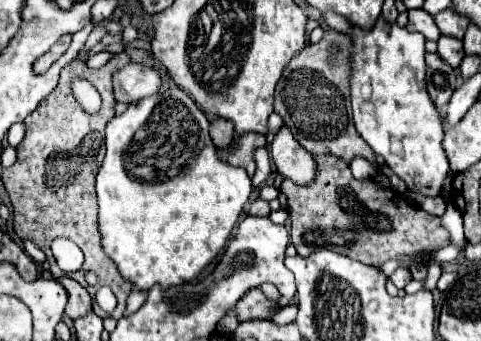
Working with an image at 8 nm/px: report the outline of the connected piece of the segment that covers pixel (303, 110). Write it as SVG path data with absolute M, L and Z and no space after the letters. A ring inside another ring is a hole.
M330 30L316 44L308 44L290 60L284 68L282 78L276 84L276 104L274 110L284 118L284 124L290 128L294 138L306 148L310 154L334 154L350 162L354 156L368 158L378 172L384 172L390 178L394 190L404 192L406 184L386 166L378 166L374 162L374 152L370 146L358 136L352 116L350 116L350 36ZM332 50L336 50L336 58L332 58Z

